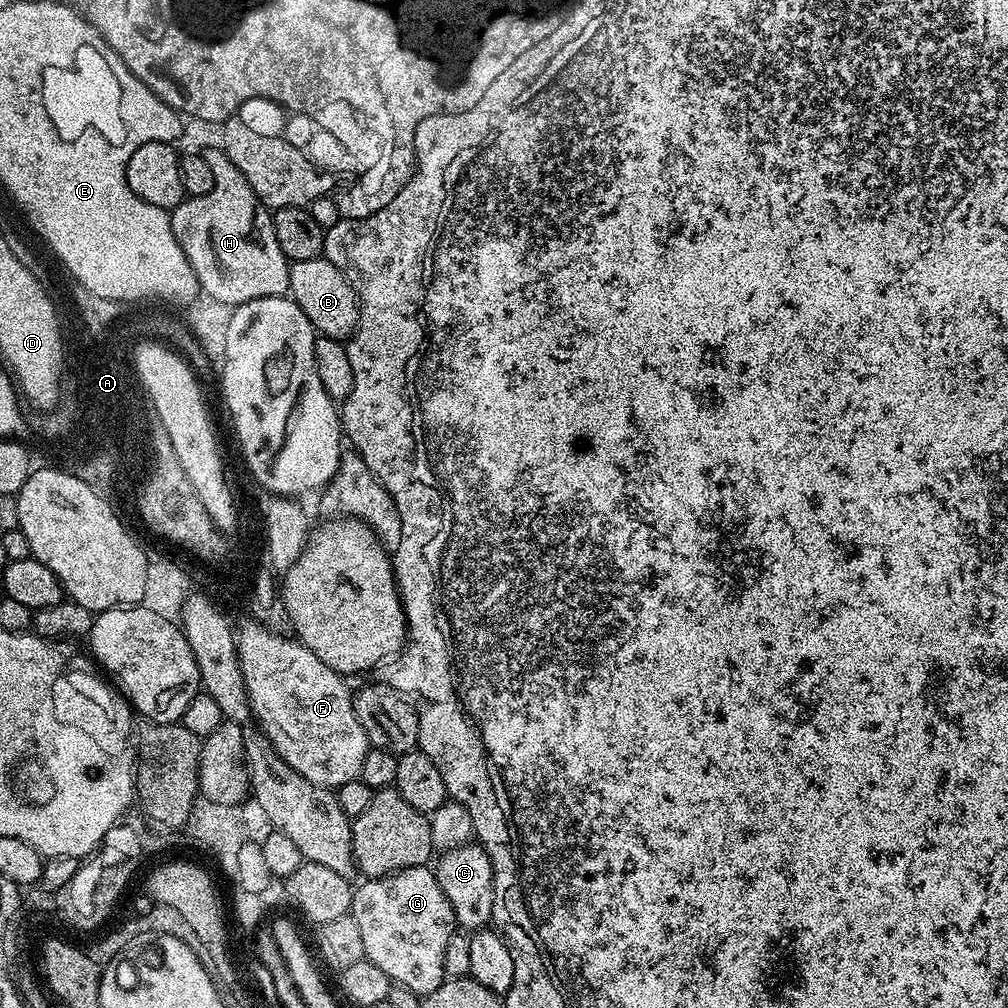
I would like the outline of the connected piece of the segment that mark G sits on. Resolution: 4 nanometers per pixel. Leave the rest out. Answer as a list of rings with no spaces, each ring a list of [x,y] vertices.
[[[431,867],[407,868],[401,872],[391,872],[388,876],[373,876],[365,879],[364,884],[356,884],[352,894],[351,916],[358,922],[358,931],[362,934],[362,946],[365,957],[382,970],[393,984],[401,984],[415,996],[429,996],[445,980],[444,959],[446,946],[458,925],[454,910],[438,886],[438,878]]]

